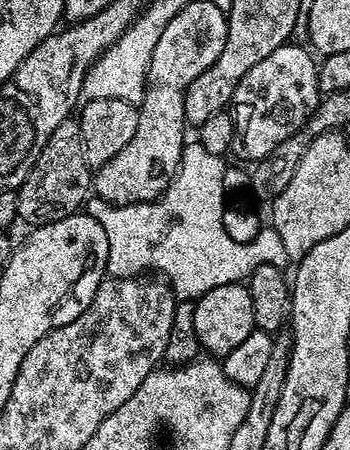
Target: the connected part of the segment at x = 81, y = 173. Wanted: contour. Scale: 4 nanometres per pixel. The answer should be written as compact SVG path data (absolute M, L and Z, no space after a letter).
M69 117L51 132L47 144L43 144L43 152L39 152L39 160L31 168L27 180L16 191L17 217L23 223L33 222L34 227L42 226L76 214L86 205L91 194L91 167L83 156L83 136L81 124L76 117Z

